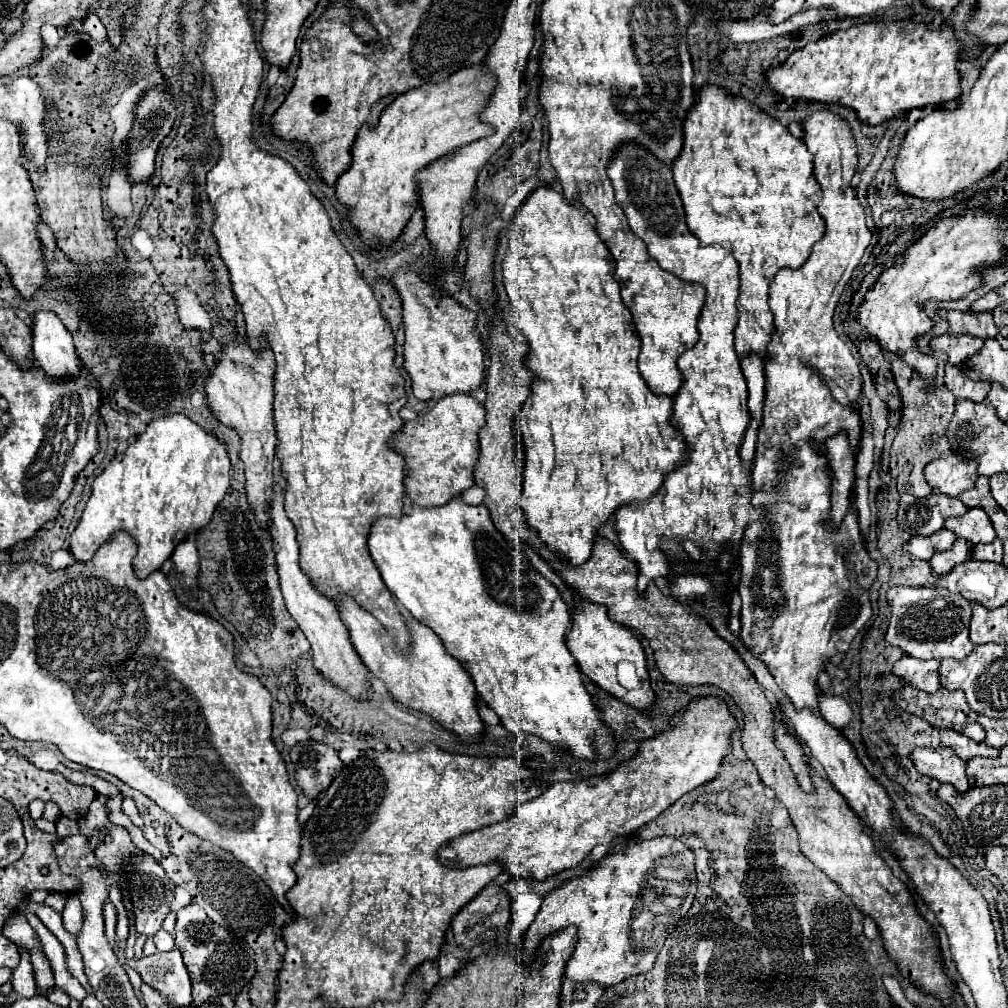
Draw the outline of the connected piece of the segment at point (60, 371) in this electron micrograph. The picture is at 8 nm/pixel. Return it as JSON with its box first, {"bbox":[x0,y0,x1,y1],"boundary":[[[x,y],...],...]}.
{"bbox":[33,312,81,380],"boundary":[[[37,312],[33,324],[35,364],[55,380],[71,380],[81,374],[81,360],[71,334],[53,312]]]}

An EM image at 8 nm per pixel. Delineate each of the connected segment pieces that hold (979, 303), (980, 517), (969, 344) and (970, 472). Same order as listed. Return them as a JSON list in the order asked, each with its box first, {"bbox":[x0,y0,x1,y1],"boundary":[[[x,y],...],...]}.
[{"bbox":[971,290,997,312],"boundary":[[[991,290],[991,292],[985,294],[983,298],[975,300],[975,302],[971,304],[971,310],[973,310],[973,312],[991,312],[995,306],[997,306],[997,292]]]},{"bbox":[945,508,995,544],"boundary":[[[969,508],[965,516],[947,518],[945,528],[953,530],[959,538],[965,538],[965,540],[969,540],[973,544],[979,544],[979,542],[989,544],[995,538],[993,524],[991,524],[989,516],[981,508]]]},{"bbox":[935,332,983,366],"boundary":[[[947,332],[945,336],[941,336],[935,342],[939,342],[939,348],[947,352],[949,362],[953,366],[971,358],[983,346],[981,338],[975,338],[975,336],[969,336],[969,334],[951,334],[951,332]]]},{"bbox":[925,452,977,496],"boundary":[[[947,452],[935,462],[929,462],[929,466],[925,468],[925,478],[935,492],[959,496],[961,492],[971,488],[973,482],[977,480],[975,460],[963,462],[955,454]]]}]

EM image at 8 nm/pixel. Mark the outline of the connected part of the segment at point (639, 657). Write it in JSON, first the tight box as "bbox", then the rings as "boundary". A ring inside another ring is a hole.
{"bbox":[567,602,655,710],"boundary":[[[579,602],[575,604],[575,614],[573,614],[573,630],[567,636],[567,646],[571,654],[575,656],[581,672],[591,678],[599,688],[603,688],[607,694],[613,698],[629,704],[635,710],[651,710],[655,704],[655,692],[649,682],[649,672],[647,672],[647,658],[643,652],[641,642],[637,636],[633,636],[631,630],[619,626],[617,622],[611,622],[607,616],[605,606],[599,604],[589,604],[589,602]],[[621,660],[629,660],[637,666],[637,676],[639,676],[639,690],[629,690],[619,682],[617,676],[617,664]]]}

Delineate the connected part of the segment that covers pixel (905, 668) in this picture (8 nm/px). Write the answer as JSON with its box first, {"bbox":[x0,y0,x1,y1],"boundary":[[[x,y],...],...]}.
{"bbox":[893,656,941,692],"boundary":[[[903,656],[895,662],[893,674],[903,678],[909,686],[915,686],[925,692],[935,692],[941,688],[939,660],[915,660],[911,656]]]}

